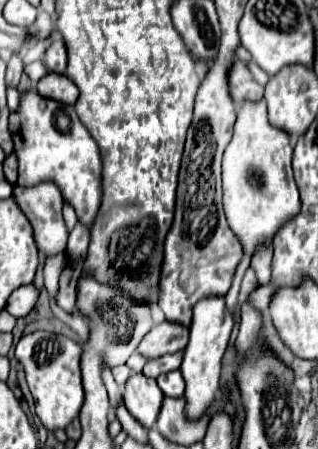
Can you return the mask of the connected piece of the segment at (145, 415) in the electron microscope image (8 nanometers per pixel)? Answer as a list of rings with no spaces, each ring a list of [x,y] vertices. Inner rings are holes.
[[[132,374],[128,378],[126,390],[124,390],[124,404],[126,404],[128,412],[146,430],[150,430],[154,426],[162,400],[164,400],[164,394],[158,388],[154,378],[146,378],[144,374]]]

